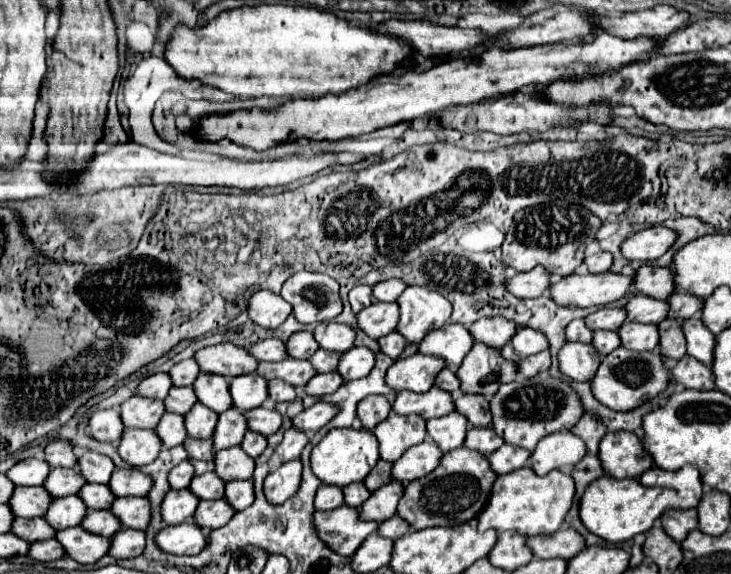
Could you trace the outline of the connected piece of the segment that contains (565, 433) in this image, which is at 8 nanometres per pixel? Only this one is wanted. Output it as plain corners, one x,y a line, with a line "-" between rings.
562,430
538,442
536,450
530,456
530,468
536,474
548,474
550,470
562,466
574,466
584,456
586,456
586,444
582,442
582,438
578,438
570,430

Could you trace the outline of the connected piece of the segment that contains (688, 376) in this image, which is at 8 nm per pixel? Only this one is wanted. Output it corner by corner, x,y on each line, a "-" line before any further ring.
684,356
672,368
672,376
678,382
682,382
686,388
694,388
694,390
714,390
714,374
712,374
712,368
708,368
706,364
698,362
696,358

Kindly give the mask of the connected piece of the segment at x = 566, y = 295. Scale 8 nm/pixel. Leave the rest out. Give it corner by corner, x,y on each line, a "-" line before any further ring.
614,272
602,274
570,274
560,282
550,286
550,296
560,306
606,306
628,294
634,284
632,276
622,276

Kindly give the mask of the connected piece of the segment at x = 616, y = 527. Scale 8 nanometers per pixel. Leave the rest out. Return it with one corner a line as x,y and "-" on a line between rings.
606,474
594,480
586,488
580,500
580,520
592,534
604,538
606,542
618,544
634,538
640,532
650,530
652,522
658,520
666,508
672,506
674,498
676,498
676,492
670,488
656,488
656,486
648,488
648,486
642,486
636,478
618,480

